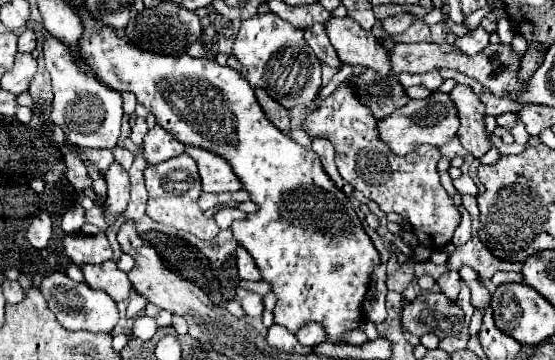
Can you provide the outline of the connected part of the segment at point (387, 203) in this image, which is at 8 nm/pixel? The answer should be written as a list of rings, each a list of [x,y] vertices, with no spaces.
[[[345,80],[319,104],[317,110],[307,116],[303,126],[309,136],[325,136],[333,142],[339,174],[355,190],[375,200],[383,212],[397,212],[405,216],[411,222],[419,244],[433,250],[447,244],[459,226],[459,212],[439,182],[439,150],[435,146],[419,146],[407,156],[395,156],[379,138],[377,122],[379,120],[375,120],[371,110],[359,102],[359,94],[355,94],[351,80]]]

